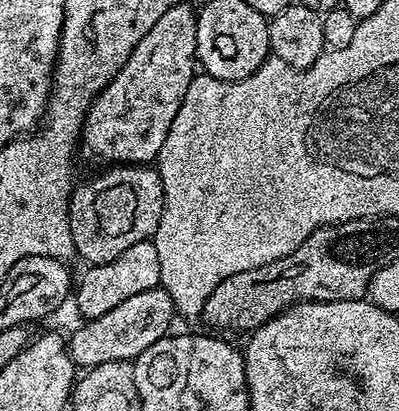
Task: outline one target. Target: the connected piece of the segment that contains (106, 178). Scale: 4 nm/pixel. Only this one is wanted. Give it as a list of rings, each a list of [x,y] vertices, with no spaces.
[[[119,164],[103,168],[102,172],[80,182],[73,188],[69,199],[71,236],[79,260],[84,259],[89,266],[114,261],[118,254],[138,241],[155,236],[158,222],[161,221],[165,203],[165,191],[160,172],[148,165]]]

